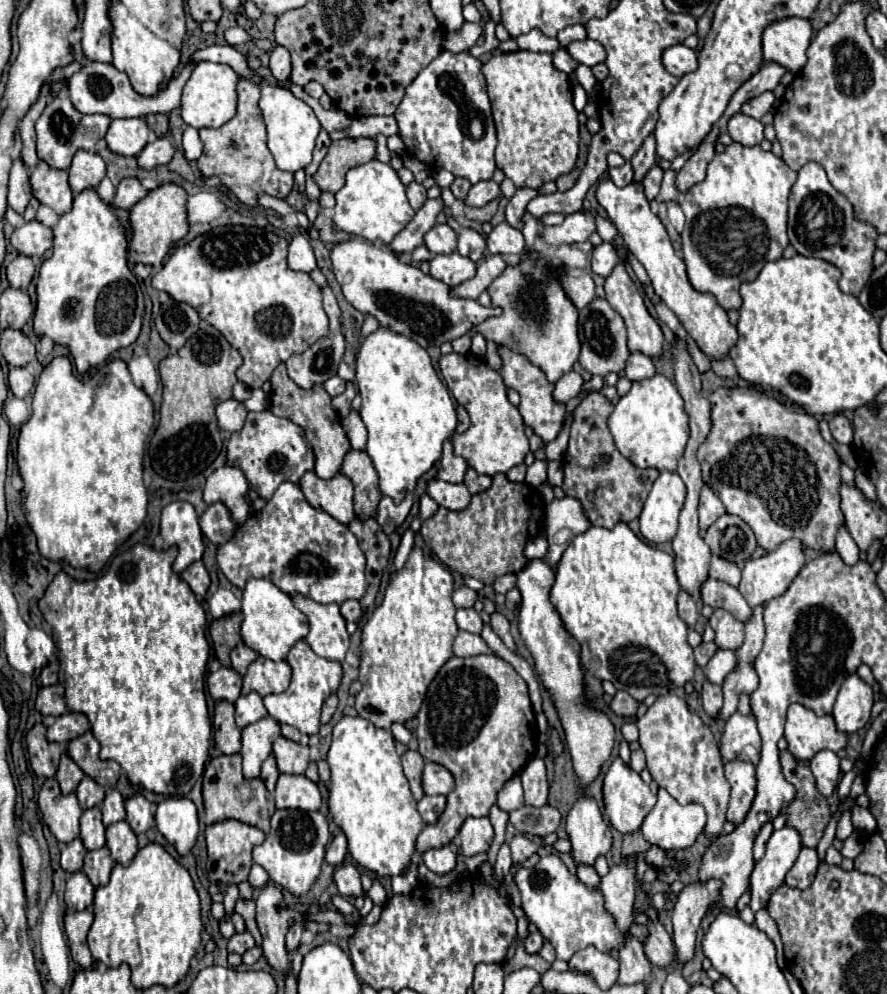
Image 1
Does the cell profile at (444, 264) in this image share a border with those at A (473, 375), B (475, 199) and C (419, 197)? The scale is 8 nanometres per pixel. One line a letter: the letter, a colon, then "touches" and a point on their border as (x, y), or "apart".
A: apart
B: apart
C: apart

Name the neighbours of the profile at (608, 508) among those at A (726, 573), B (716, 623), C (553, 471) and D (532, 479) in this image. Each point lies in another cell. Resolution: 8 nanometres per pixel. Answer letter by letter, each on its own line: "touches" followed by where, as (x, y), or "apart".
A: apart
B: apart
C: touches (564, 474)
D: apart

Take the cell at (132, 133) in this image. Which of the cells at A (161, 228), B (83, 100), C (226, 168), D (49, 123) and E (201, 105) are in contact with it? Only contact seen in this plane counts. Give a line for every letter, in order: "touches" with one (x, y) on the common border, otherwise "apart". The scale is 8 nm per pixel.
A: apart
B: touches (128, 117)
C: apart
D: touches (106, 130)
E: apart

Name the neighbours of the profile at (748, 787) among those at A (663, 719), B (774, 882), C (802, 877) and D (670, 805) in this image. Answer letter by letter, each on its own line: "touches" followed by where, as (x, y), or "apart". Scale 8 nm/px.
A: touches (729, 791)
B: apart
C: apart
D: apart

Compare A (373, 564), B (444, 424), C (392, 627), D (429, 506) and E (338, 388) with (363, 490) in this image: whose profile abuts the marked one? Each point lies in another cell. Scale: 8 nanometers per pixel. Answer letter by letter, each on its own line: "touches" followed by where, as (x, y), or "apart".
A: touches (365, 519)
B: touches (376, 472)
C: apart
D: apart
E: apart

